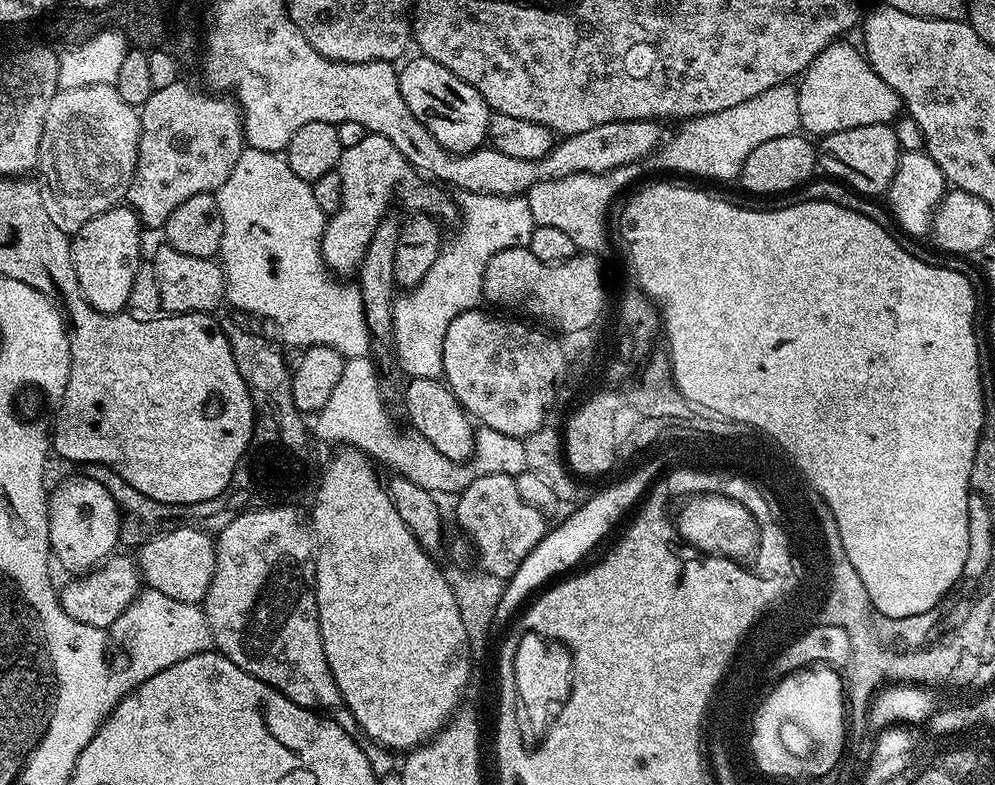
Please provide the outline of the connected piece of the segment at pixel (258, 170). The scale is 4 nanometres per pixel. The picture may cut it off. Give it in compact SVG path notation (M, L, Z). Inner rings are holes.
M245 147L243 154L238 158L238 162L234 162L234 170L230 170L230 178L226 178L226 182L222 182L220 191L215 193L215 198L218 202L218 210L222 214L222 246L218 253L218 263L224 269L224 295L227 303L251 308L252 311L270 318L277 337L284 344L285 342L293 344L296 350L303 350L315 344L325 344L341 352L345 358L349 356L368 356L370 352L368 350L370 333L366 322L366 314L364 313L362 294L355 283L343 284L340 281L343 279L333 275L328 265L325 264L322 258L322 250L320 249L320 239L324 236L326 216L318 208L317 199L314 198L312 193L312 184L307 180L298 178L298 174L294 174L294 170L290 170L287 155Z

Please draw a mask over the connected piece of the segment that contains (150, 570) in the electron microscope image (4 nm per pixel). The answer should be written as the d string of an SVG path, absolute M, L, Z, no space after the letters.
M179 528L162 534L138 549L138 567L143 583L151 591L166 594L174 602L200 604L214 578L216 546L213 537L202 530Z

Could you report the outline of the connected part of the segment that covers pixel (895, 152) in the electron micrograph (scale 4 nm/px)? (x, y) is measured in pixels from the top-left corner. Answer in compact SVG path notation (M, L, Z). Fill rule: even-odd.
M871 124L840 128L837 132L827 133L824 141L818 144L818 164L825 168L833 181L843 182L852 191L868 198L876 198L887 193L890 182L898 170L901 147L892 124Z

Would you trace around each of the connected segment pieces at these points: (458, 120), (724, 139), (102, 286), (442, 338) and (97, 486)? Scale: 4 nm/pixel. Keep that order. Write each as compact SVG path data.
M416 54L405 68L399 69L399 73L402 98L406 98L410 114L430 130L445 150L461 153L485 147L492 112L482 94L478 94L470 82L458 78L458 74L450 74L446 66L423 54Z
M792 82L779 84L746 102L738 102L738 106L730 106L714 114L694 116L677 128L680 129L669 140L667 137L666 143L659 149L662 167L681 172L684 176L735 181L742 162L746 162L750 152L762 146L762 142L770 142L770 138L794 136L801 131L797 85Z
M117 206L106 210L106 214L98 214L98 218L90 218L90 222L71 237L74 280L94 310L120 314L128 308L130 285L142 263L140 232L142 225L135 212L127 206Z
M485 192L459 193L458 216L460 212L460 225L452 232L452 237L445 239L440 246L440 252L434 258L430 270L426 270L426 278L418 282L415 288L405 291L404 296L397 295L392 301L392 331L390 342L396 347L396 356L400 359L400 366L405 377L430 378L438 380L444 374L442 352L446 342L446 332L454 318L463 312L470 312L481 307L484 300L484 275L486 266L494 254L511 248L523 248L528 245L531 235L534 234L536 222L530 214L530 206L523 195L499 196Z
M72 474L51 489L48 498L48 537L51 555L72 574L83 574L109 559L120 544L120 511L102 482L83 474Z

